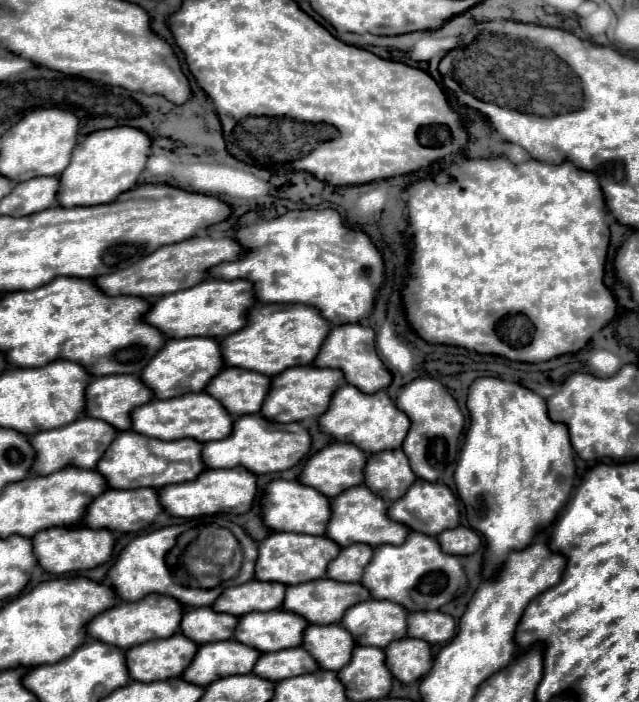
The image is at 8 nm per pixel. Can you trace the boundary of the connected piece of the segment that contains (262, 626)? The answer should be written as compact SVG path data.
M251 612L239 618L235 640L259 652L279 652L285 648L299 648L307 626L309 622L295 612Z

